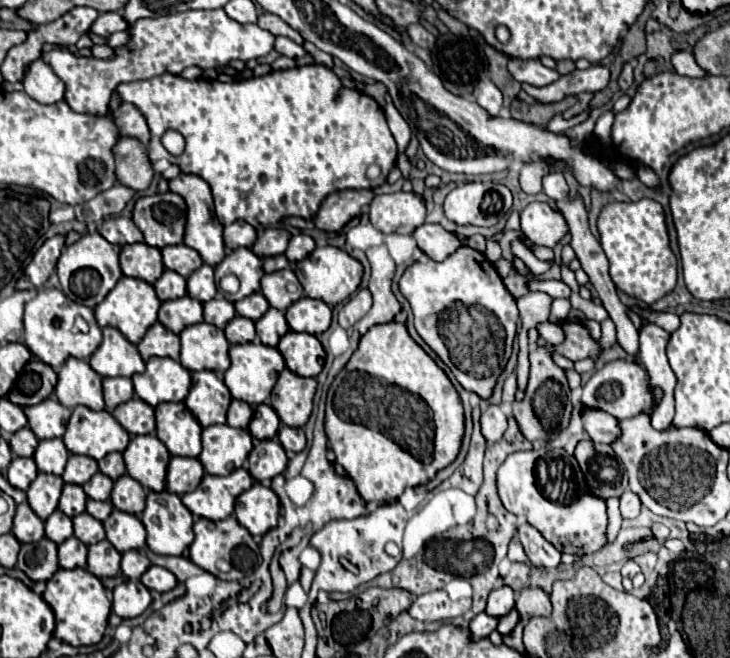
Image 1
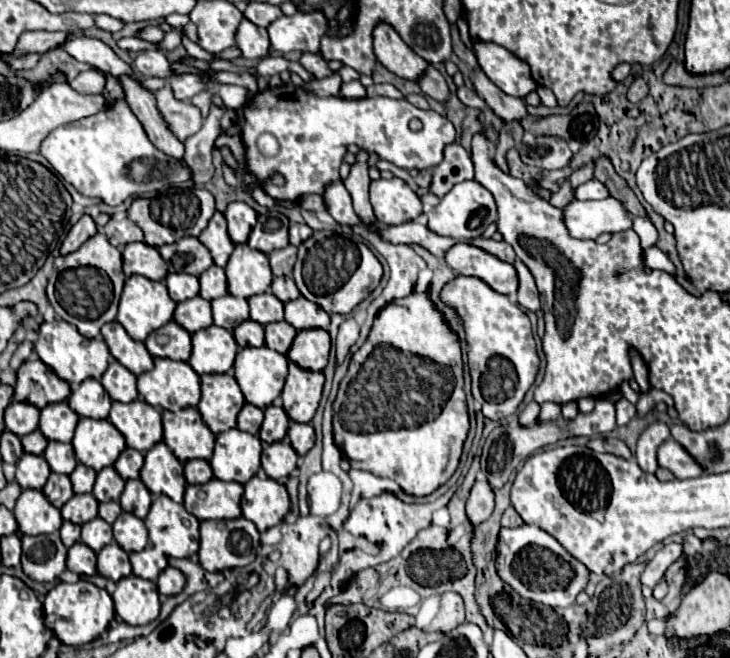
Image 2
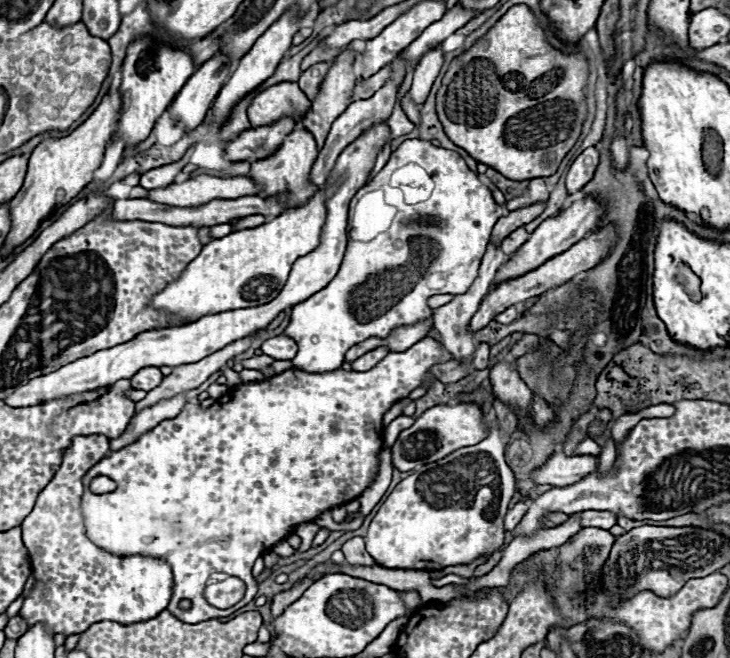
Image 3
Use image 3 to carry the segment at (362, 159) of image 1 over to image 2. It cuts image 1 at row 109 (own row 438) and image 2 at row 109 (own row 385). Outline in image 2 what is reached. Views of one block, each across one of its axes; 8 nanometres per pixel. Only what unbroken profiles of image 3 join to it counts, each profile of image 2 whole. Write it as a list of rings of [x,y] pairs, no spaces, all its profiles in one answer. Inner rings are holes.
[[[288,84],[258,92],[248,106],[238,110],[238,122],[242,126],[248,168],[256,174],[258,184],[262,184],[262,188],[276,200],[298,200],[304,194],[322,194],[326,184],[340,180],[338,168],[350,144],[364,148],[368,154],[378,154],[380,160],[388,160],[398,168],[422,170],[438,166],[438,162],[442,162],[442,150],[450,142],[456,142],[454,124],[446,116],[434,110],[420,110],[406,98],[318,98]],[[412,118],[422,120],[422,128],[416,132],[408,128]],[[264,132],[276,134],[280,144],[276,156],[264,156],[258,150],[256,140]],[[276,172],[284,178],[282,186],[270,182]]]

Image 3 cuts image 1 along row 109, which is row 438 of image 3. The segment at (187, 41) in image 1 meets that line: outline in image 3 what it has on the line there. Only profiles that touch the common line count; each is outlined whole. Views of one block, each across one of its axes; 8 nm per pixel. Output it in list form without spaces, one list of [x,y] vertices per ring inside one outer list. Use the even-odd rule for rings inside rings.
[[[100,434],[74,436],[70,446],[64,448],[60,466],[52,468],[54,476],[48,482],[48,486],[40,492],[34,510],[22,522],[22,542],[32,556],[30,564],[36,578],[30,596],[24,600],[20,610],[20,616],[28,622],[28,626],[46,622],[54,634],[66,634],[66,636],[82,634],[86,632],[86,628],[90,628],[90,624],[96,624],[98,620],[114,620],[120,624],[150,620],[158,616],[158,612],[162,612],[172,598],[174,578],[172,578],[172,568],[166,560],[144,554],[132,554],[132,556],[110,554],[104,548],[98,548],[84,532],[84,518],[80,510],[82,478],[98,460],[104,458],[108,448],[110,440],[106,436]]]

